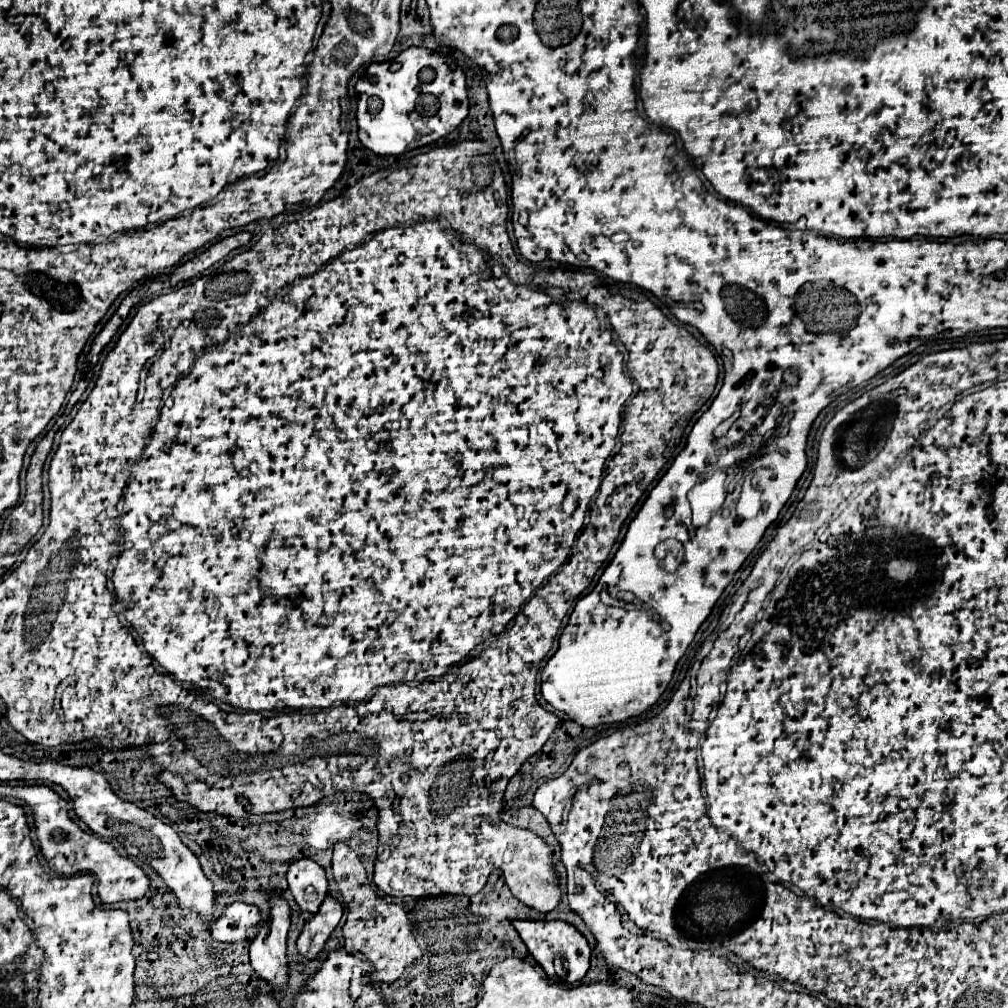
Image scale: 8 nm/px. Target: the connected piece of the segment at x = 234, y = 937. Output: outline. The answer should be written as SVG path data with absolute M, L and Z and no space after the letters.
M231 903L223 909L221 917L207 925L207 931L215 941L233 943L239 939L245 939L245 933L255 927L261 919L261 913L255 905L249 903Z

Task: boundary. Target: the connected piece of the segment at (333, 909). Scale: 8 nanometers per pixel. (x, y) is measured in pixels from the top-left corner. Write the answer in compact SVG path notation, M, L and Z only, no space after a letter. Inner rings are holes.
M327 895L321 909L305 923L299 939L297 939L297 949L301 955L315 959L317 953L323 949L325 941L329 939L329 935L333 933L333 929L337 927L337 923L343 917L343 905Z

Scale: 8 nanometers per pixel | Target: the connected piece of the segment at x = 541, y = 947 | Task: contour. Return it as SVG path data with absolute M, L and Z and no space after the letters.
M513 921L513 927L517 929L519 937L523 939L523 943L527 945L529 953L533 955L533 959L545 969L545 973L555 979L555 969L553 969L553 957L557 953L565 955L565 969L567 973L567 981L575 983L579 979L583 979L583 975L589 969L589 943L587 939L569 923L565 921Z

